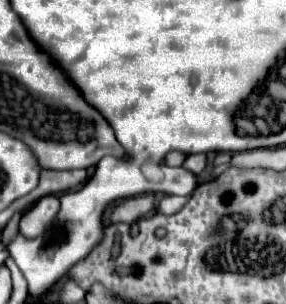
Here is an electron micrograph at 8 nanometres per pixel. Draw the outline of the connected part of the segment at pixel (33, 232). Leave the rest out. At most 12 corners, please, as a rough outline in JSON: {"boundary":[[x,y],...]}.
{"boundary":[[45,196],[23,214],[19,232],[37,238],[55,222],[59,198]]}

